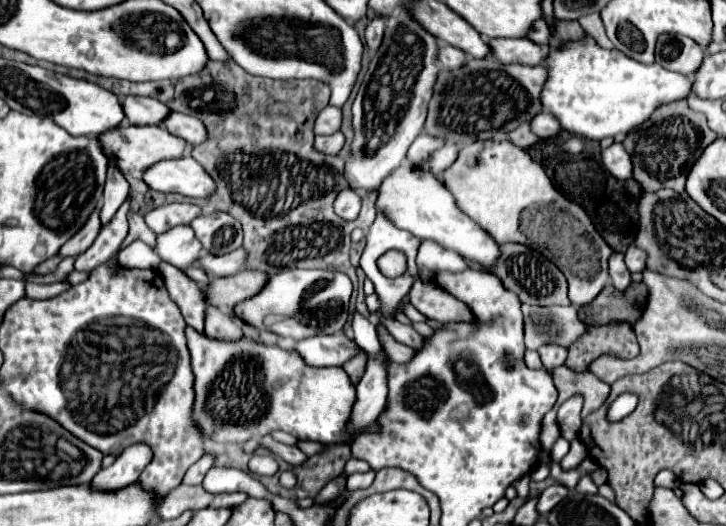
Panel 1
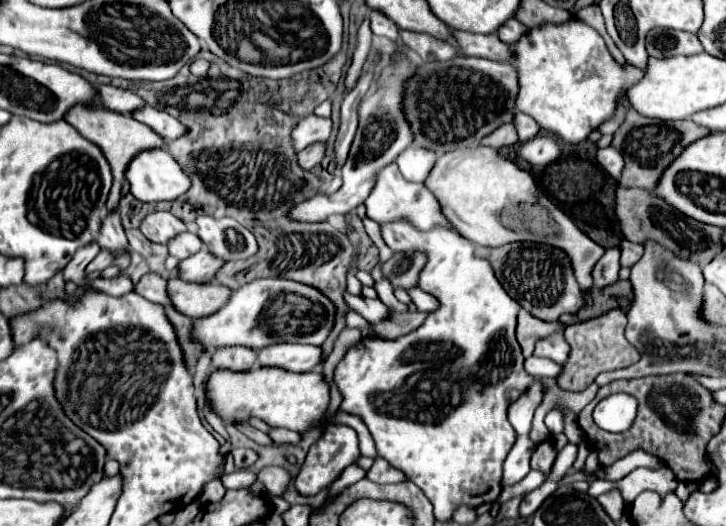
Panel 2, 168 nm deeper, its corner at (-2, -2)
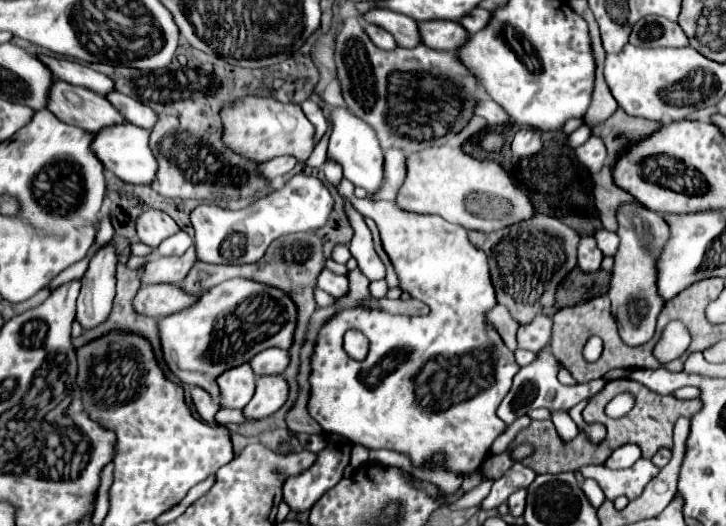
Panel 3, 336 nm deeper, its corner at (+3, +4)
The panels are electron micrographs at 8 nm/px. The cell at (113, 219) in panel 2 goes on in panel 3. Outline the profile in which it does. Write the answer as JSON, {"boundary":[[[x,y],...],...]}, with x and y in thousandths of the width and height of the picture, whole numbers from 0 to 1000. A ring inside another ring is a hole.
{"boundary":[[[153,466],[139,470],[125,489],[123,511],[112,527],[103,599],[114,629],[139,618],[150,603],[153,572],[158,565],[158,508],[161,485]]]}

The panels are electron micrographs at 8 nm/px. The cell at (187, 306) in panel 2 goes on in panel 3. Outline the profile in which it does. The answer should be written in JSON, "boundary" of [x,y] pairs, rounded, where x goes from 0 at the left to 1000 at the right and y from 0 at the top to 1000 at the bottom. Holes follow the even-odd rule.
{"boundary":[[[200,542],[183,565],[183,591],[202,603],[227,603],[227,599],[244,595],[247,587],[260,584],[263,576],[269,576],[269,561],[249,553],[244,542]]]}

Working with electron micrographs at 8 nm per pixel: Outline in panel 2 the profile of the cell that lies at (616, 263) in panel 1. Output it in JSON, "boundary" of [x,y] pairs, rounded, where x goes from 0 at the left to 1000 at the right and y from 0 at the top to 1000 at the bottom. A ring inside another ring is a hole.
{"boundary":[[[843,470],[832,481],[832,489],[821,500],[818,515],[815,515],[815,527],[818,527],[818,546],[835,546],[835,542],[843,542],[848,538],[851,530],[851,515],[854,515],[854,473],[851,470]]]}

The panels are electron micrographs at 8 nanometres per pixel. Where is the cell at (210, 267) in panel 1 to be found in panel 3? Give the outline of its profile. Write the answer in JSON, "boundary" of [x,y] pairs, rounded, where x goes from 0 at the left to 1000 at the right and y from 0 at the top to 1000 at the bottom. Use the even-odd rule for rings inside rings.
{"boundary":[[[263,470],[252,489],[216,489],[191,511],[194,542],[213,538],[247,538],[269,500],[269,473]]]}

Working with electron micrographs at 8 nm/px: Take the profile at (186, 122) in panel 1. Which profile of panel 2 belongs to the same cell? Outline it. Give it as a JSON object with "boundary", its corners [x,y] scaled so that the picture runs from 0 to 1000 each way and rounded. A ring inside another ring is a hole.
{"boundary":[[[196,203],[193,211],[187,211],[182,222],[187,222],[193,234],[209,241],[220,260],[226,260],[231,272],[251,260],[256,253],[256,241],[242,230],[237,219],[220,211],[220,207],[212,207],[212,203]]]}

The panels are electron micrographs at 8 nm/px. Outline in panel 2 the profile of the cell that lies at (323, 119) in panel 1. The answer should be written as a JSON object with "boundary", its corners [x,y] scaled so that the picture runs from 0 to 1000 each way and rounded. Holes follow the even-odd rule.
{"boundary":[[[424,219],[424,222],[413,226],[413,234],[402,249],[408,287],[416,287],[427,272],[449,268],[455,260],[455,249],[457,249],[455,226],[446,226],[446,222],[438,222],[438,219]]]}

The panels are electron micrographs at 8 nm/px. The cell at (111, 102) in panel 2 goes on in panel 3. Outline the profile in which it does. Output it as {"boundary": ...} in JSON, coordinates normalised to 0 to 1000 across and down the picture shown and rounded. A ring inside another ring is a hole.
{"boundary":[[[54,105],[54,112],[59,120],[65,120],[65,131],[70,131],[73,146],[87,150],[98,162],[112,162],[120,165],[136,181],[147,181],[150,173],[156,173],[156,154],[147,143],[139,143],[134,135],[128,135],[120,124],[103,120],[103,116],[92,116],[92,112],[79,112],[79,108],[65,108],[65,105]]]}

